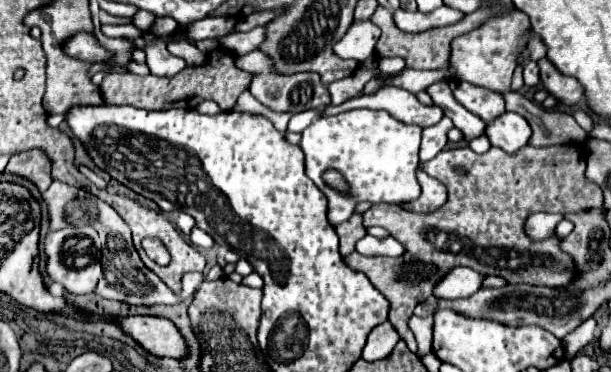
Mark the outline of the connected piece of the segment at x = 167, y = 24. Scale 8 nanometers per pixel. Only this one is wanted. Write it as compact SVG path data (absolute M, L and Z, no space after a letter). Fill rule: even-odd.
M156 18L156 22L154 22L154 26L150 28L150 32L154 32L156 36L166 36L166 34L170 34L172 30L176 30L176 22L172 20L172 18Z

